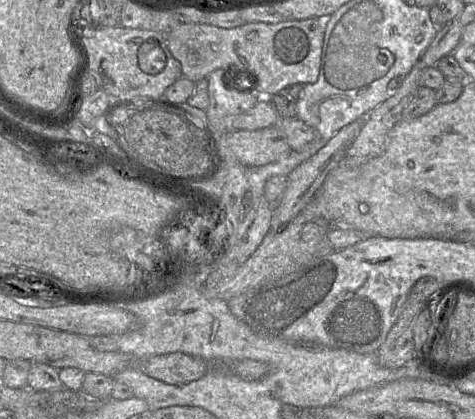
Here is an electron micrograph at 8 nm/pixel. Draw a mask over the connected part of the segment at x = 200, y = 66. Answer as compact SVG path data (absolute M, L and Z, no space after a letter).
M327 18L287 20L279 23L253 22L235 28L221 28L209 24L182 23L167 36L167 46L182 68L182 77L193 82L207 77L216 69L224 69L227 75L245 83L254 83L259 96L272 97L292 84L312 84L319 76L321 53Z

